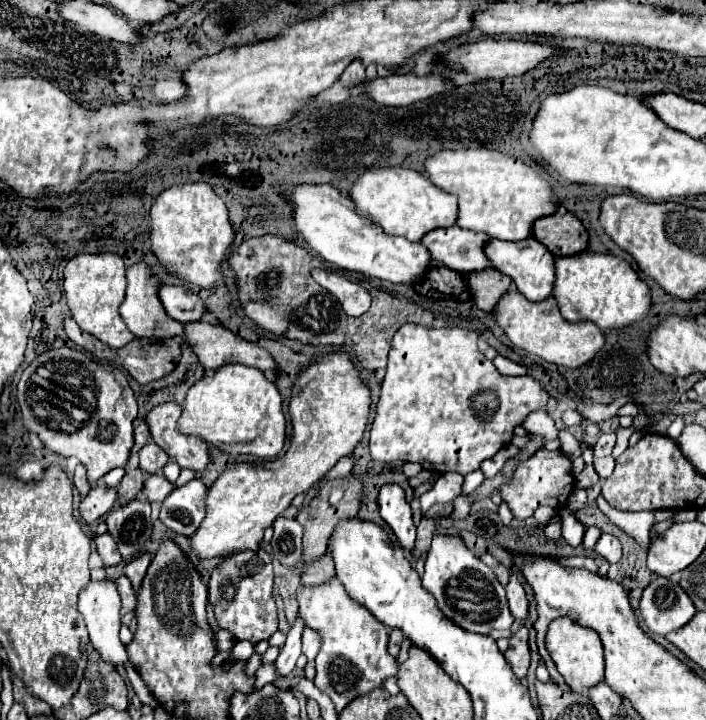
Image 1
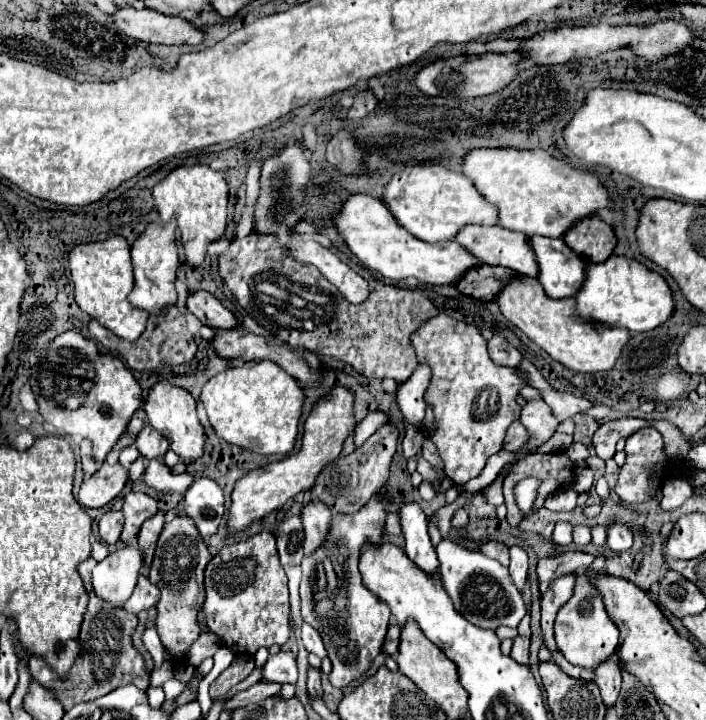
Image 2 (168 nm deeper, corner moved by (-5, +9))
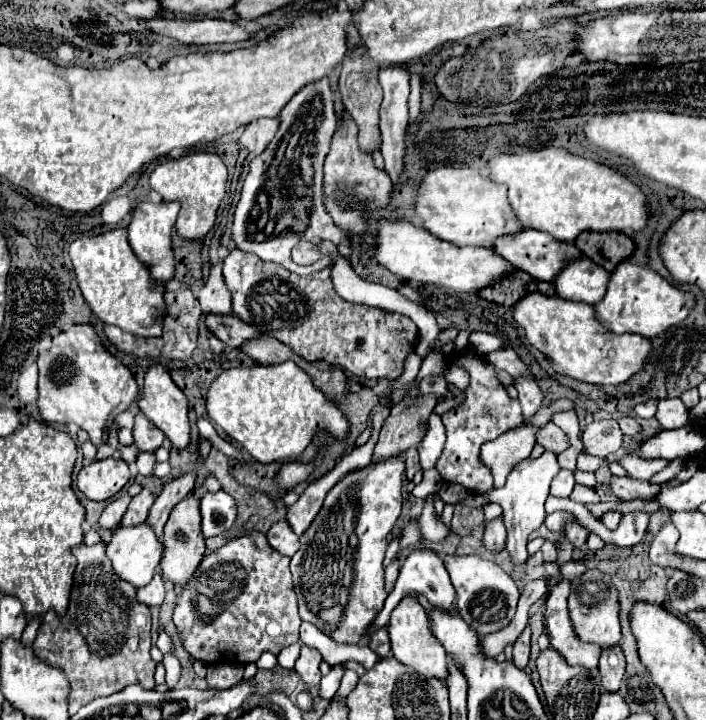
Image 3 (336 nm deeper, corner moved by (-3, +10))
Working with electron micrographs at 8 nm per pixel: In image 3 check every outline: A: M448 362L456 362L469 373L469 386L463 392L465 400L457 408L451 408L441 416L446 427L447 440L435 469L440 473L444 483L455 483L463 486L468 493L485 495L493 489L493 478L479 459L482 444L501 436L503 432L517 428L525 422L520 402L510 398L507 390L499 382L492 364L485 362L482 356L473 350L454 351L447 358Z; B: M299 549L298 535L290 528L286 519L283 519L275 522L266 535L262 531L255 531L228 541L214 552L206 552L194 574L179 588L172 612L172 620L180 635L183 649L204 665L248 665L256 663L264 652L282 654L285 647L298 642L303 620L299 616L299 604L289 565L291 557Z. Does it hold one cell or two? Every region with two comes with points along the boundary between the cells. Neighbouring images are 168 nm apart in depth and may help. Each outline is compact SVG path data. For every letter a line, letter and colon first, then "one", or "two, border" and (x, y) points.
A: one
B: two, border (265, 535), (267, 542), (275, 550), (290, 557)

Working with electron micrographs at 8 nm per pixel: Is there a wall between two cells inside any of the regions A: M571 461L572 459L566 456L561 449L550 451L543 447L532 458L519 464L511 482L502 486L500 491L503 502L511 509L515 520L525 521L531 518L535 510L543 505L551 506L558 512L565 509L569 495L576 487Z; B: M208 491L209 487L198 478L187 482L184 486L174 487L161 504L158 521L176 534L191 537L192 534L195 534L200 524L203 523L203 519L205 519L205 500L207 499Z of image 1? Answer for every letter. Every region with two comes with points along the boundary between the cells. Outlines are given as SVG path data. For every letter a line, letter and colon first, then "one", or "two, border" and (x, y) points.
A: one
B: one

